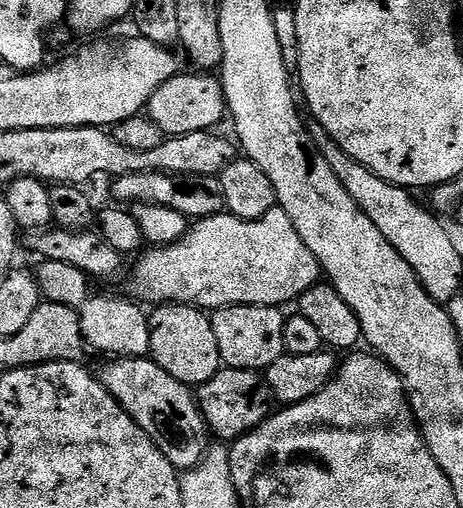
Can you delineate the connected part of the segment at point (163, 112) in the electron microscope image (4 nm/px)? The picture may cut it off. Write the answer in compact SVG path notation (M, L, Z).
M181 71L176 77L167 79L149 100L147 115L165 137L207 133L216 130L221 120L226 120L225 92L220 80L205 71L188 72Z

